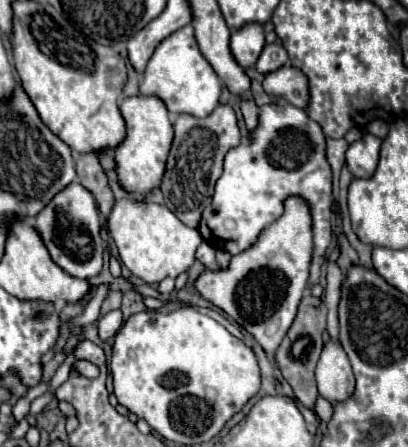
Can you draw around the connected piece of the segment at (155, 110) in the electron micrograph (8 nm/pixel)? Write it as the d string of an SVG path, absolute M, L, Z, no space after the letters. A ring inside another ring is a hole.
M155 96L123 98L119 108L127 128L125 140L119 146L115 146L115 164L117 164L115 170L117 170L119 184L131 194L139 194L139 196L151 194L161 184L165 162L173 140L173 126L169 122L169 112L165 104Z

